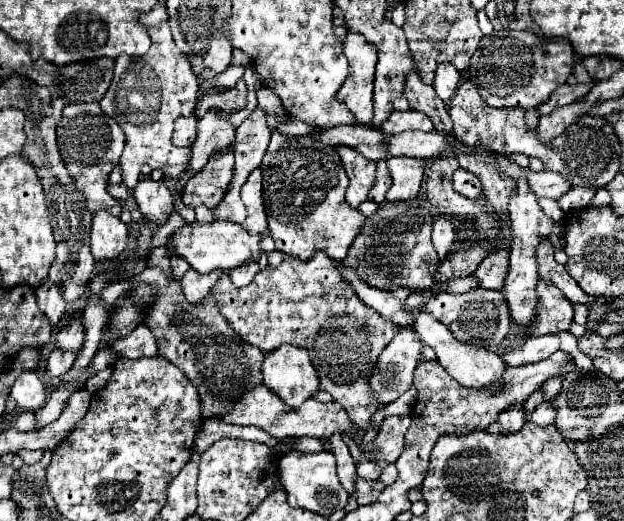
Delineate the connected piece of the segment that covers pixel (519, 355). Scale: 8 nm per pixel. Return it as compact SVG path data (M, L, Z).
M554 335L528 337L506 347L506 351L502 353L502 361L506 363L506 367L520 367L550 357L554 351L558 351L558 347L560 343Z

